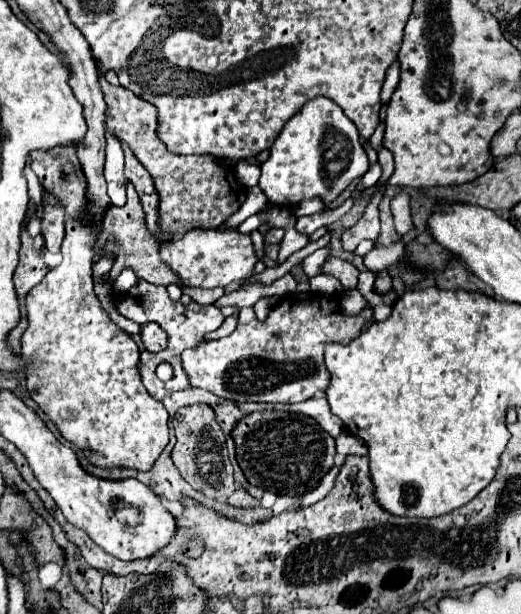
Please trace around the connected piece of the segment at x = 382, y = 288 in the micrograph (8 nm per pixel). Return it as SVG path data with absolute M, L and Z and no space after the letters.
M384 271L376 276L374 290L377 294L386 294L393 289L392 277L387 271Z

